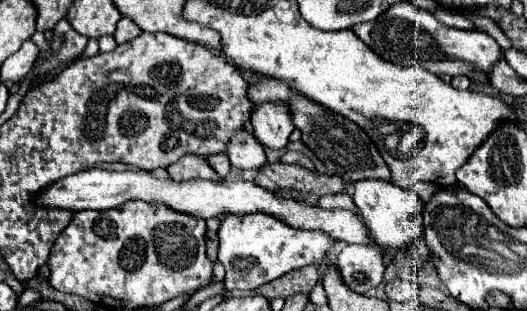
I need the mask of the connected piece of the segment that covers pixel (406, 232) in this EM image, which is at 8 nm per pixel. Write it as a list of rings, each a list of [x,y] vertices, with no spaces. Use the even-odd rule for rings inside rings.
[[[358,180],[353,183],[353,187],[352,200],[363,220],[366,220],[372,238],[386,256],[394,258],[394,254],[398,254],[398,248],[404,248],[408,240],[422,234],[422,224],[418,216],[420,198],[414,192],[402,190],[386,180]],[[388,246],[396,246],[396,248],[388,248]]]

